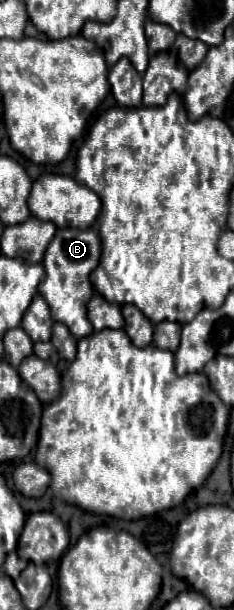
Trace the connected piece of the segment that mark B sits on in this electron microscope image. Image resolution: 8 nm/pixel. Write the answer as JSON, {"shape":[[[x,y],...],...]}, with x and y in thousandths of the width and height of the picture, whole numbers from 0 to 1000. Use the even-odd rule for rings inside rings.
{"shape":[[[244,375],[226,395],[192,411],[192,457],[167,464],[167,480],[192,487],[226,526],[278,530],[329,556],[355,556],[397,546],[397,533],[380,533],[363,513],[363,493],[380,493],[380,487],[397,484],[380,451],[423,434],[423,421],[432,395],[389,375]]]}

